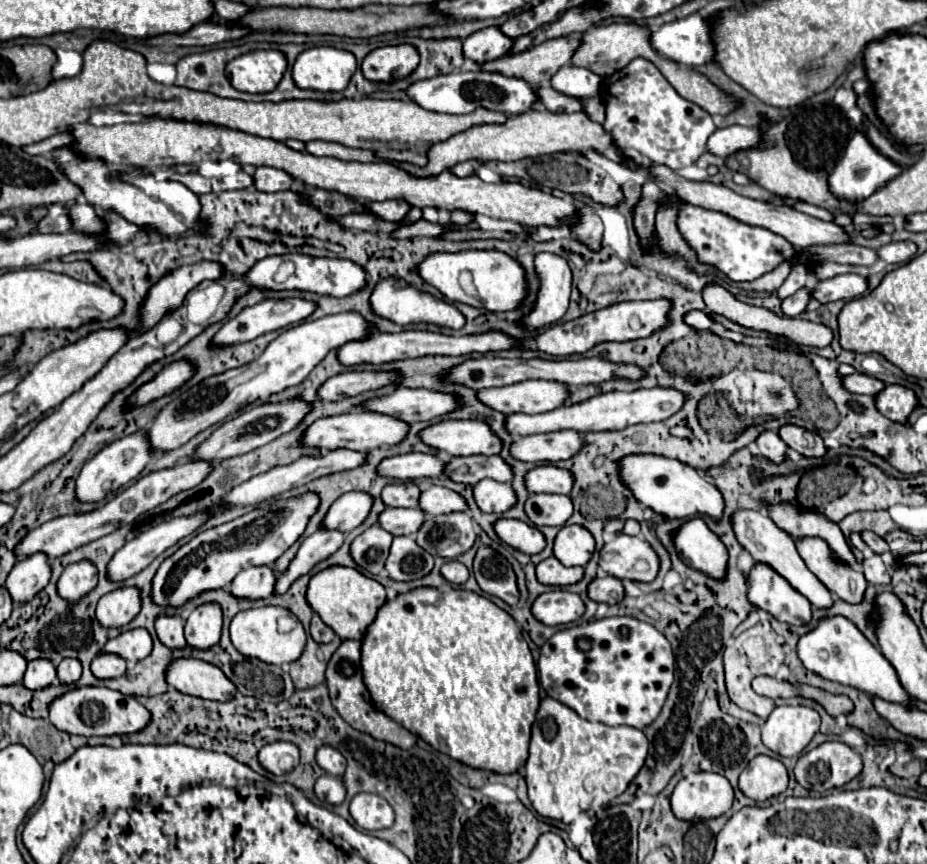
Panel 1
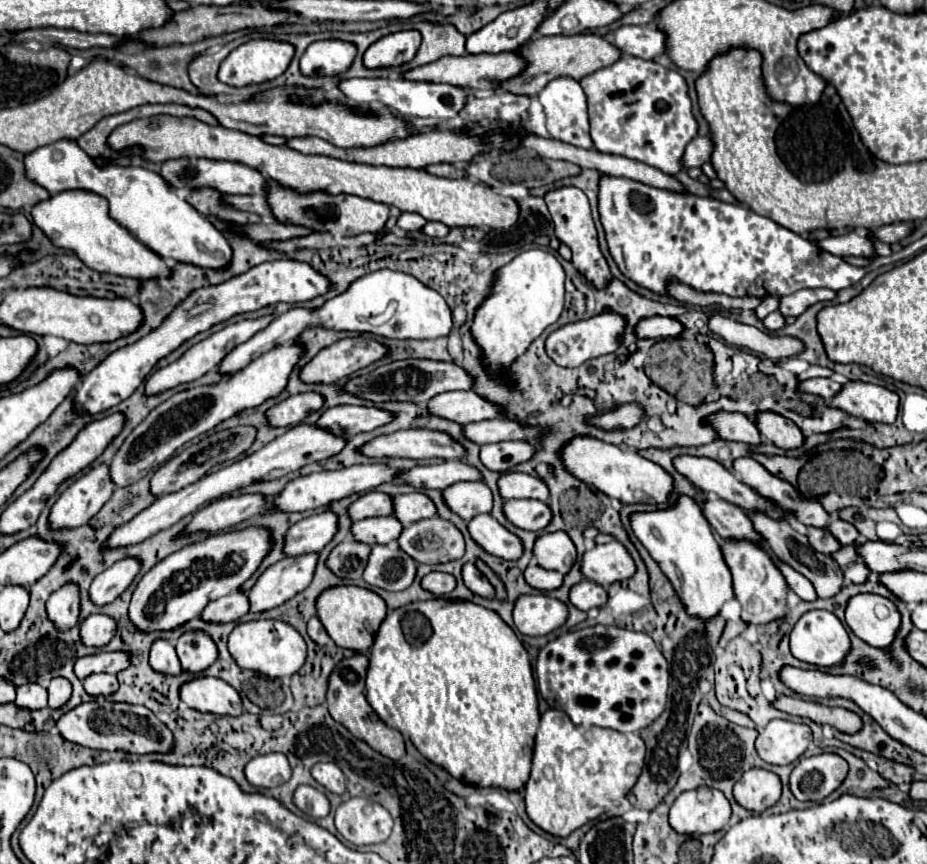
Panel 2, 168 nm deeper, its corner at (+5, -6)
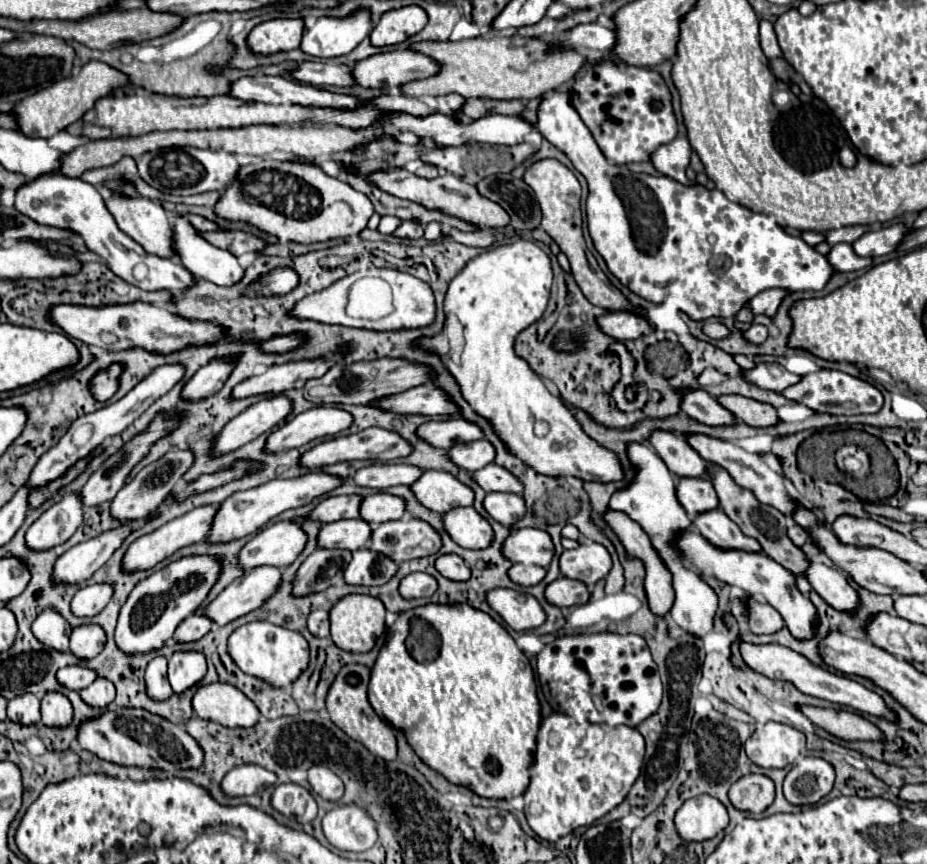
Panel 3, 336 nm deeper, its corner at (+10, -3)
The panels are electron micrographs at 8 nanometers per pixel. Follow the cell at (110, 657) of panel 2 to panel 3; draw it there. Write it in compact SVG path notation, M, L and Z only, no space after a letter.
M72 665L72 667L64 667L64 669L58 669L56 673L56 681L66 687L66 689L72 689L72 691L82 691L86 689L98 675L94 675L92 669L86 669L86 667L80 667L80 665Z

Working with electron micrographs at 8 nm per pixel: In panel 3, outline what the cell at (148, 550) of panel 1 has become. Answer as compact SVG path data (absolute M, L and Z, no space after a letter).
M94 583L78 589L78 593L72 599L72 613L76 617L94 617L98 615L106 603L110 601L112 587L106 583Z

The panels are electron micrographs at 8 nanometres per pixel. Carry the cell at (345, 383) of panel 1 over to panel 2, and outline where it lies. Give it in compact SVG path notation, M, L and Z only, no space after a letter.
M305 392L283 400L281 404L267 410L271 426L293 426L299 424L307 414L319 410L325 404L325 398L319 392Z

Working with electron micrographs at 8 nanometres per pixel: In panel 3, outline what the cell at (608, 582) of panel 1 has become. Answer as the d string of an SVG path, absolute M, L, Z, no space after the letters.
M558 577L556 581L552 581L546 587L546 601L560 609L582 605L588 601L588 597L590 597L590 593L584 583L578 583L574 579L566 579L566 577Z

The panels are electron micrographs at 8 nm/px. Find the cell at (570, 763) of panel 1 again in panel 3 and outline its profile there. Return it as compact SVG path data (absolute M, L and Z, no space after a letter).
M552 713L540 725L532 781L524 793L528 825L548 843L558 841L582 825L592 825L624 801L640 775L642 761L644 737L638 729L626 725L608 727L606 723L597 725L588 719Z

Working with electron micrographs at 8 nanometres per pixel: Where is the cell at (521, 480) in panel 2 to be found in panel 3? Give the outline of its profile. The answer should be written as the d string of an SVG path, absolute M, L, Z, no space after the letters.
M488 463L486 467L478 469L472 473L472 479L486 491L506 491L506 493L522 493L522 483L518 483L518 479L514 479L514 475L510 475L510 471L506 471L504 467L496 465L496 463Z

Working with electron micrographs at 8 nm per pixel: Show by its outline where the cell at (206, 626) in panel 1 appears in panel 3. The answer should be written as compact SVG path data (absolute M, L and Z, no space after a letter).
M198 651L174 653L168 661L168 681L174 693L184 693L206 675L206 659Z

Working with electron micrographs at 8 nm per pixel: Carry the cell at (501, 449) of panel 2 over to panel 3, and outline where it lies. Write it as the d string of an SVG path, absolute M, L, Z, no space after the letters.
M486 439L456 443L448 449L448 459L466 471L478 471L494 461L494 447Z

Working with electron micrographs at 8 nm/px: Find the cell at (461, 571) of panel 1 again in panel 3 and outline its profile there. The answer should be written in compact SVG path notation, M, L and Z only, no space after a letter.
M410 573L406 575L400 585L398 591L404 599L416 599L416 597L430 597L434 591L438 589L438 583L432 575L428 573Z

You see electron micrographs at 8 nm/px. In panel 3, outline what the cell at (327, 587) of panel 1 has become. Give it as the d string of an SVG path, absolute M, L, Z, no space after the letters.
M348 595L340 599L330 611L330 633L332 641L350 653L368 653L376 645L378 637L384 635L384 605L380 599L368 595Z

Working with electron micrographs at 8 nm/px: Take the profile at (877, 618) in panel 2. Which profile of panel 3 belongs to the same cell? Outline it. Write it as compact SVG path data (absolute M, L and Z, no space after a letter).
M810 561L804 577L830 607L840 611L854 611L858 607L858 595L842 571L836 571L824 563Z

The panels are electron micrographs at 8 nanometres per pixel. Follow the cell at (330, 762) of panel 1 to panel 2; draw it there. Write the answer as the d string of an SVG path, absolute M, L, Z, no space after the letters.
M319 762L311 768L311 774L313 778L325 786L329 792L335 792L335 794L341 794L345 790L345 776L343 772L339 770L339 766L335 766L333 762Z

